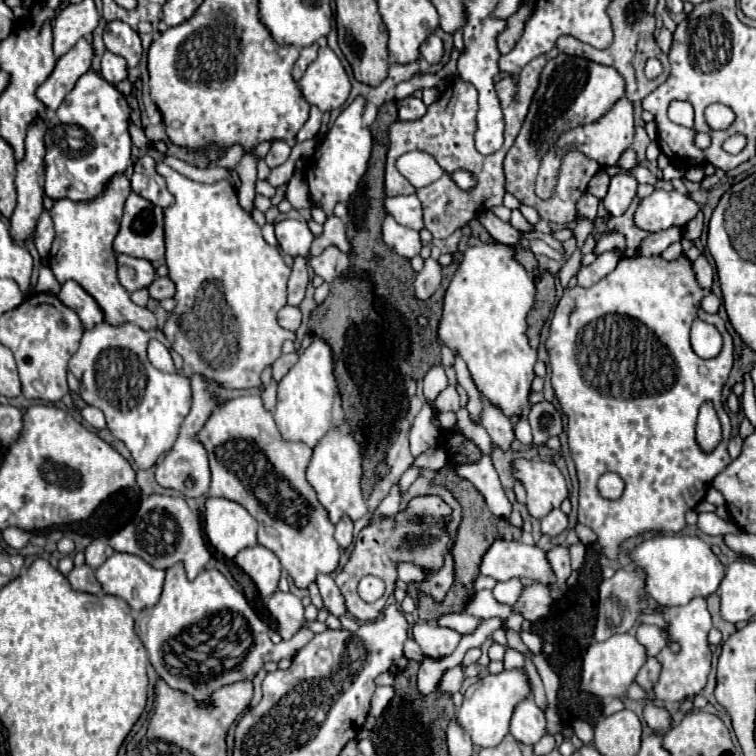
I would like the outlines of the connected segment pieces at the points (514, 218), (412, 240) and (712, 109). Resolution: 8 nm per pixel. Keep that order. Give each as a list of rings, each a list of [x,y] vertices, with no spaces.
[[[515,209],[515,211],[511,213],[511,225],[513,225],[517,231],[521,231],[521,233],[531,233],[531,231],[535,231],[533,225],[527,223],[527,219],[521,215],[519,209]]]
[[[391,215],[383,219],[383,241],[389,249],[393,249],[397,255],[407,259],[413,259],[421,251],[419,233],[399,225]]]
[[[713,103],[705,109],[705,121],[713,131],[721,131],[727,127],[727,115],[733,115],[733,111],[721,103]]]

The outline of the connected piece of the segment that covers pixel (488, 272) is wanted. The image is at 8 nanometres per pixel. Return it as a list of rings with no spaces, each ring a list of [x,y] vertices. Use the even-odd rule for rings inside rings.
[[[501,243],[467,247],[463,261],[445,291],[437,339],[455,355],[465,359],[477,389],[491,405],[499,407],[505,417],[519,417],[529,403],[537,351],[527,343],[525,319],[533,305],[533,279],[527,275],[523,265],[513,259],[513,249]]]

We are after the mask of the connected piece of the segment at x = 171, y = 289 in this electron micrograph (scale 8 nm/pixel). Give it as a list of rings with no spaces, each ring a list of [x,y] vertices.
[[[157,277],[147,289],[149,289],[149,295],[157,301],[175,295],[175,283],[169,277]]]

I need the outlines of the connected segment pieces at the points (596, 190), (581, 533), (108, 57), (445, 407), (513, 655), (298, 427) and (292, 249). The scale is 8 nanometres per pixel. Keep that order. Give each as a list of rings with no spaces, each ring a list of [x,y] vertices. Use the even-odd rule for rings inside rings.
[[[599,169],[597,173],[595,173],[595,177],[591,179],[591,183],[589,183],[589,193],[593,193],[595,197],[599,197],[599,199],[603,199],[605,195],[607,195],[607,189],[609,189],[609,175],[607,175],[607,171],[605,169]]]
[[[577,523],[575,531],[577,531],[577,537],[581,539],[581,543],[583,543],[583,545],[591,545],[591,543],[595,543],[595,541],[597,541],[597,535],[595,535],[589,527],[585,527],[585,525],[581,525],[581,523]]]
[[[105,51],[101,59],[101,77],[113,85],[127,79],[127,61],[111,51]]]
[[[449,385],[447,389],[443,389],[437,399],[433,401],[435,403],[435,413],[445,413],[445,411],[457,411],[461,407],[461,399],[459,399],[459,393],[453,385]]]
[[[507,647],[507,649],[505,649],[503,665],[505,665],[507,669],[523,669],[523,667],[525,667],[525,659],[523,659],[523,655],[521,655],[519,651]]]
[[[315,339],[277,385],[275,423],[281,431],[281,437],[285,441],[301,441],[309,447],[315,447],[331,429],[331,403],[335,393],[337,389],[331,349],[323,339]]]
[[[283,219],[275,225],[275,235],[279,241],[279,247],[283,249],[283,253],[291,255],[291,257],[307,257],[311,243],[315,239],[315,235],[309,231],[305,221],[297,221],[297,219]]]

